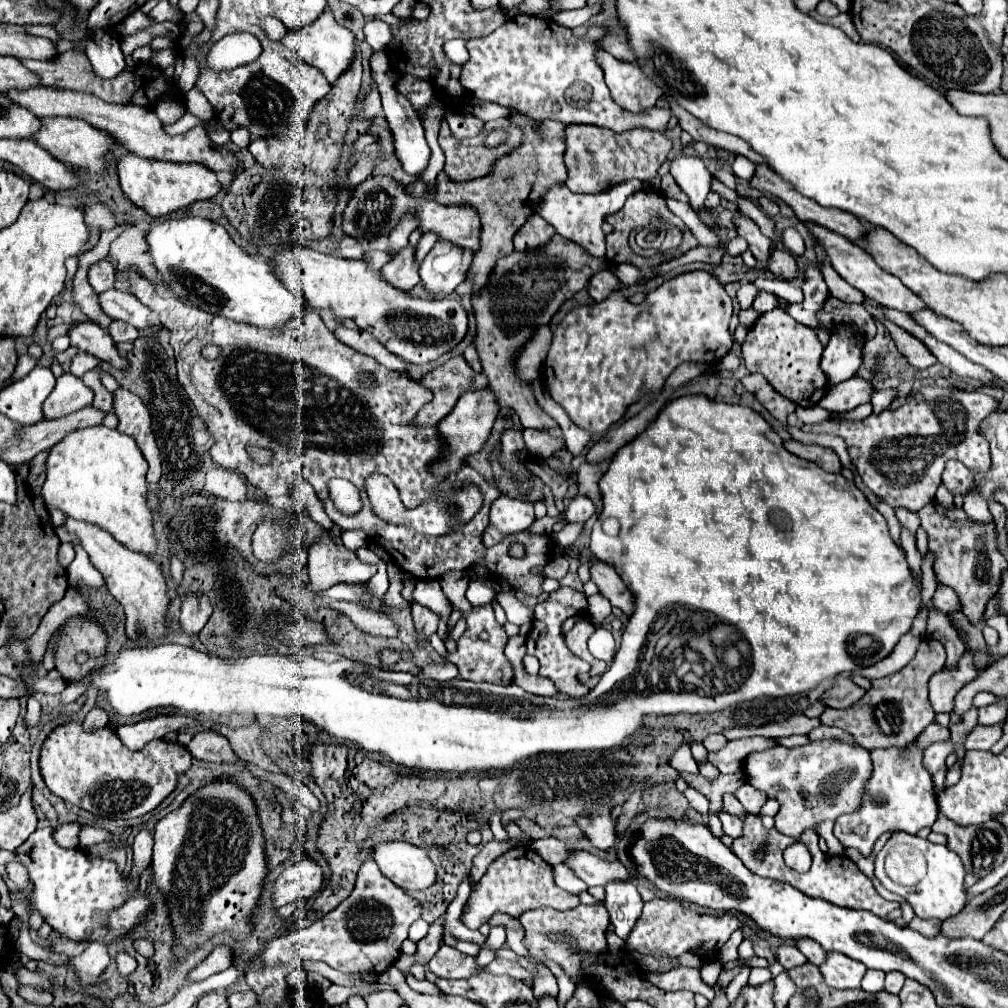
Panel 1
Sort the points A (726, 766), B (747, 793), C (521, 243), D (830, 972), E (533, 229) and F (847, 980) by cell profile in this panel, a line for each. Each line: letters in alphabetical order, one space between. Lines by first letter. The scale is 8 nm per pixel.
A
B
C E
D F

